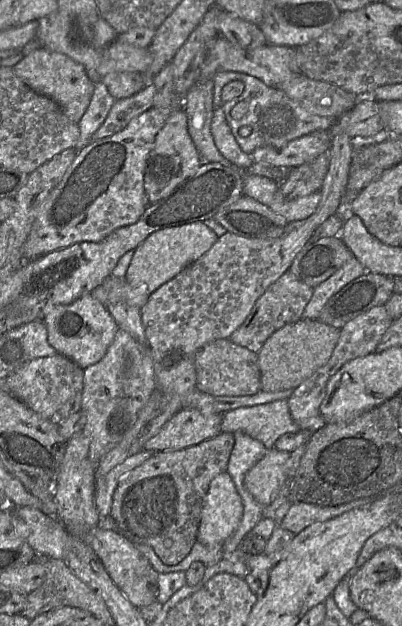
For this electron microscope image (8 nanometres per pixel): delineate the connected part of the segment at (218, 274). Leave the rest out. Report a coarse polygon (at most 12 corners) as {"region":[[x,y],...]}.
{"region":[[332,135],[321,199],[272,239],[227,232],[140,312],[158,392],[101,458],[105,476],[196,389],[229,338],[346,197],[354,141]]}

